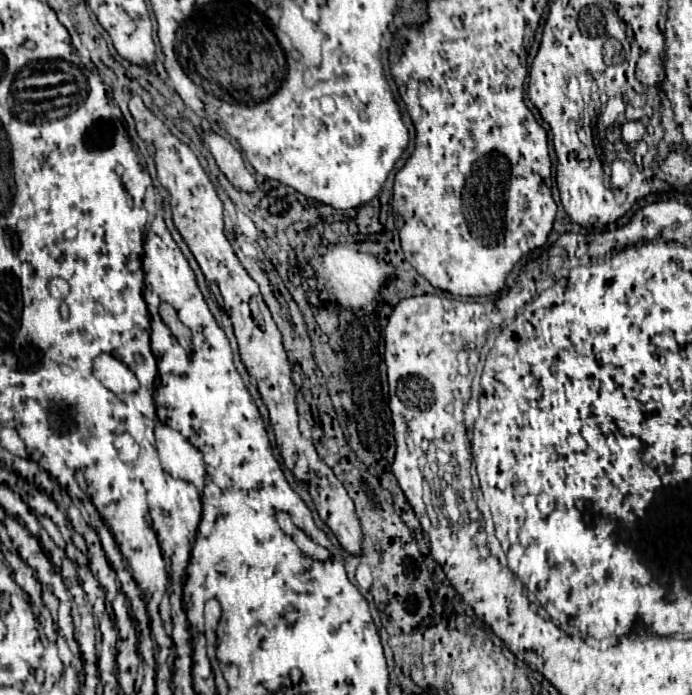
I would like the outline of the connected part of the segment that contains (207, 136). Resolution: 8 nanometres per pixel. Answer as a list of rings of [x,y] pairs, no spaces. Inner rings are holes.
[[[204,132],[202,140],[206,144],[206,148],[212,152],[212,156],[216,158],[220,170],[226,174],[226,178],[242,192],[256,192],[258,190],[258,182],[256,178],[246,170],[242,154],[220,134],[212,134],[212,132]]]

